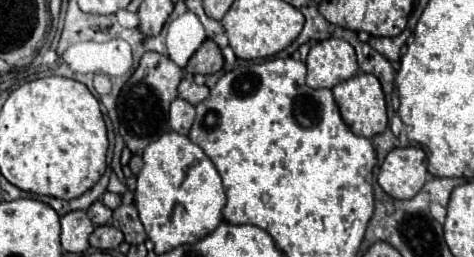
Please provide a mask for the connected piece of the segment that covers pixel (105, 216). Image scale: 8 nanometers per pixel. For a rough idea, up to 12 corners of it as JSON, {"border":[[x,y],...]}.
{"border":[[102,201],[92,203],[86,213],[94,225],[106,225],[112,209]]}

